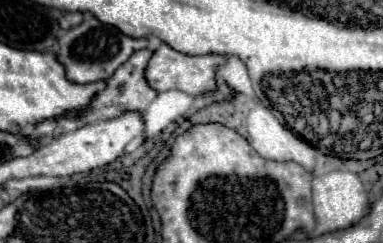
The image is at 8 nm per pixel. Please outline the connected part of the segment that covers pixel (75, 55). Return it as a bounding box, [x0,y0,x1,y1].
[58,17,148,83]

